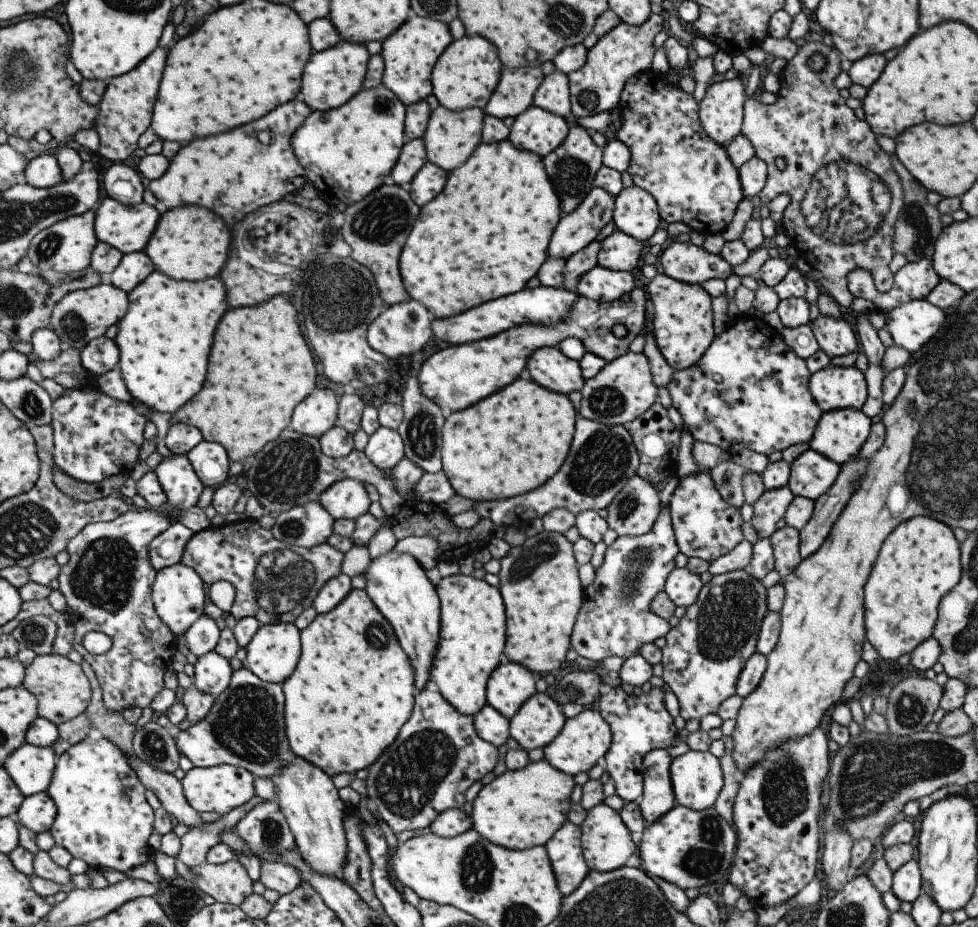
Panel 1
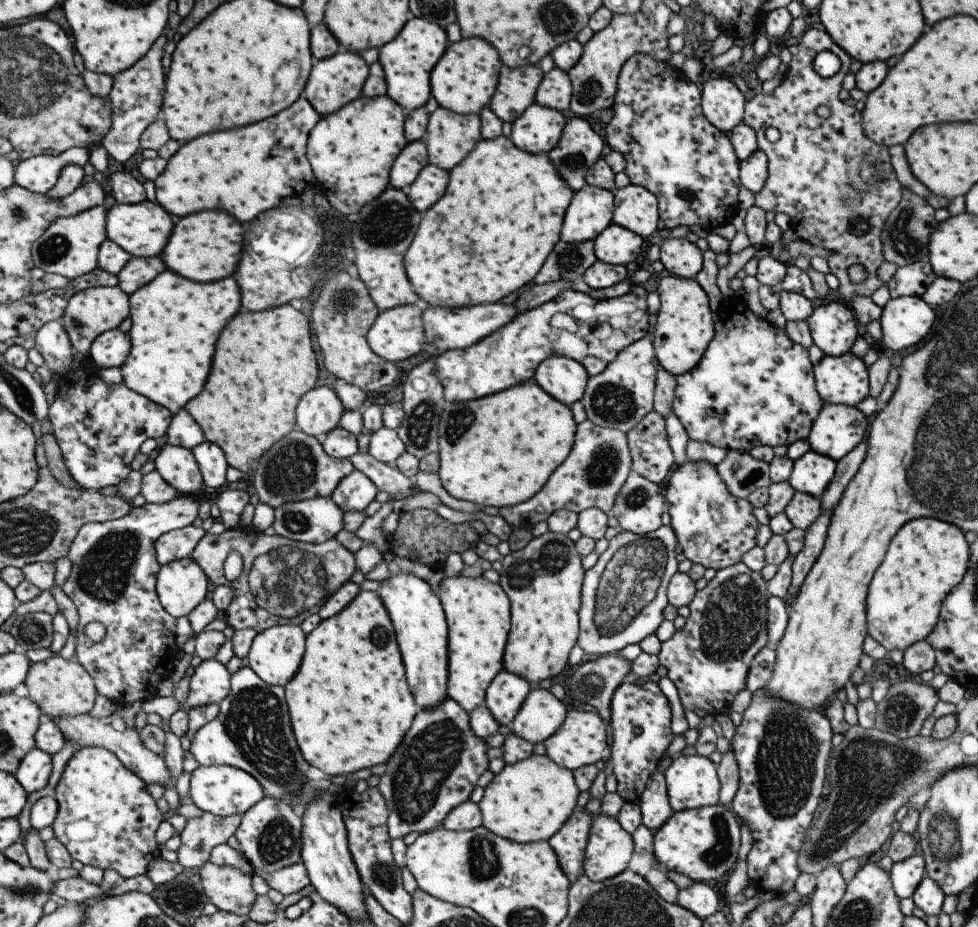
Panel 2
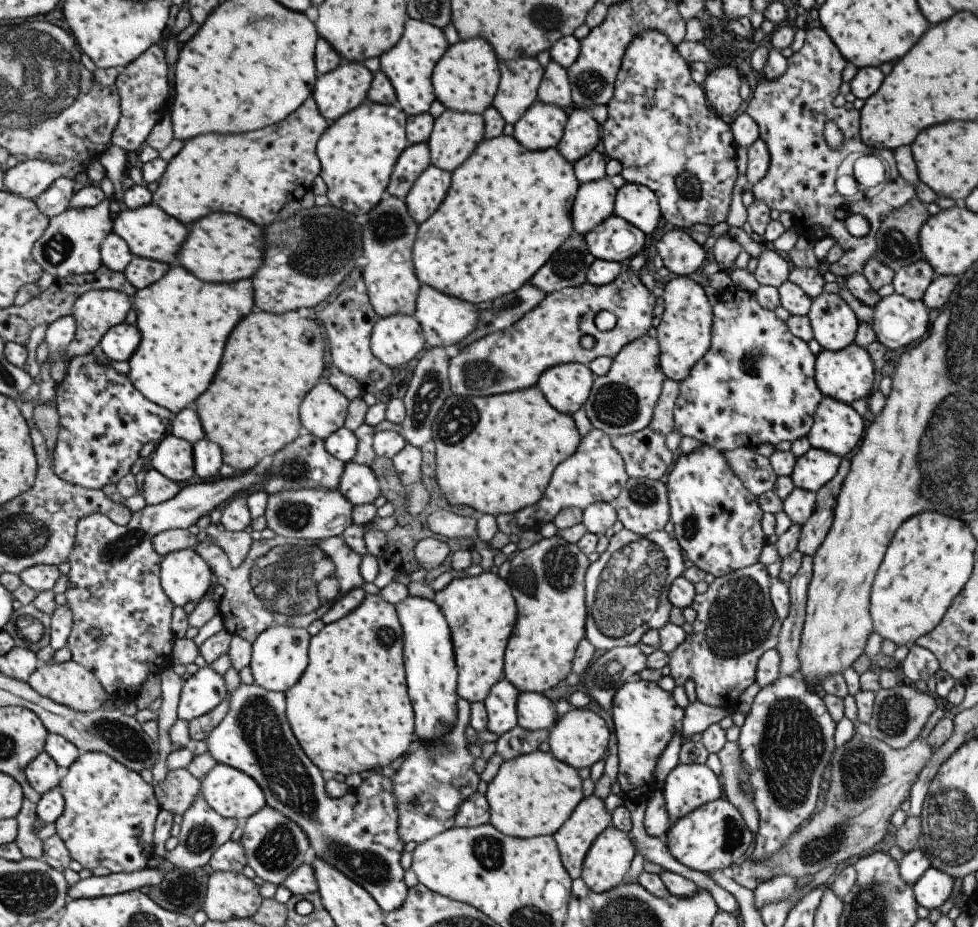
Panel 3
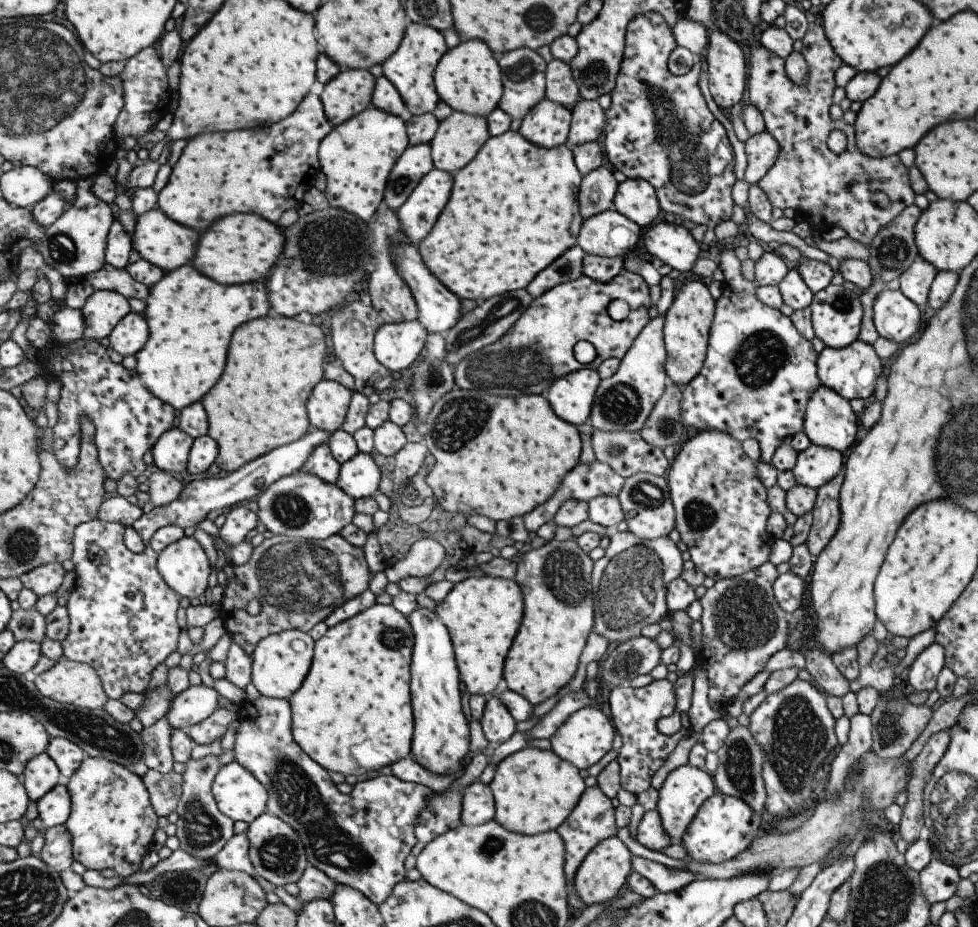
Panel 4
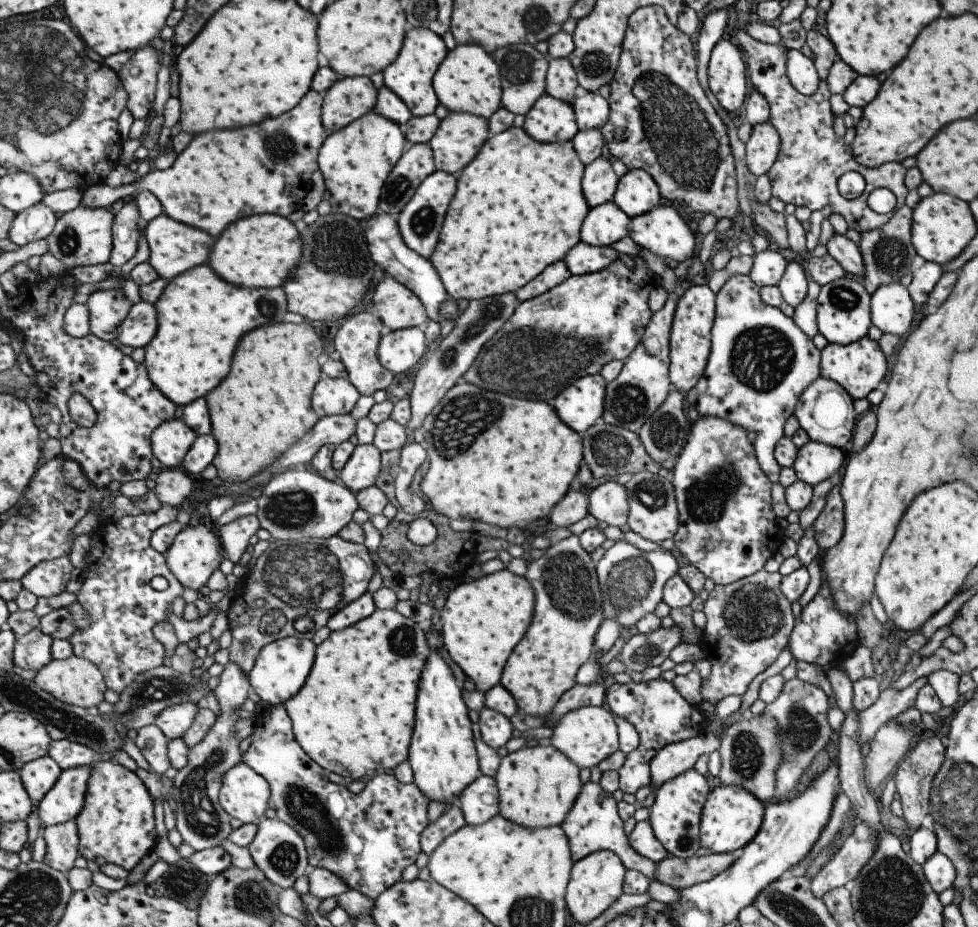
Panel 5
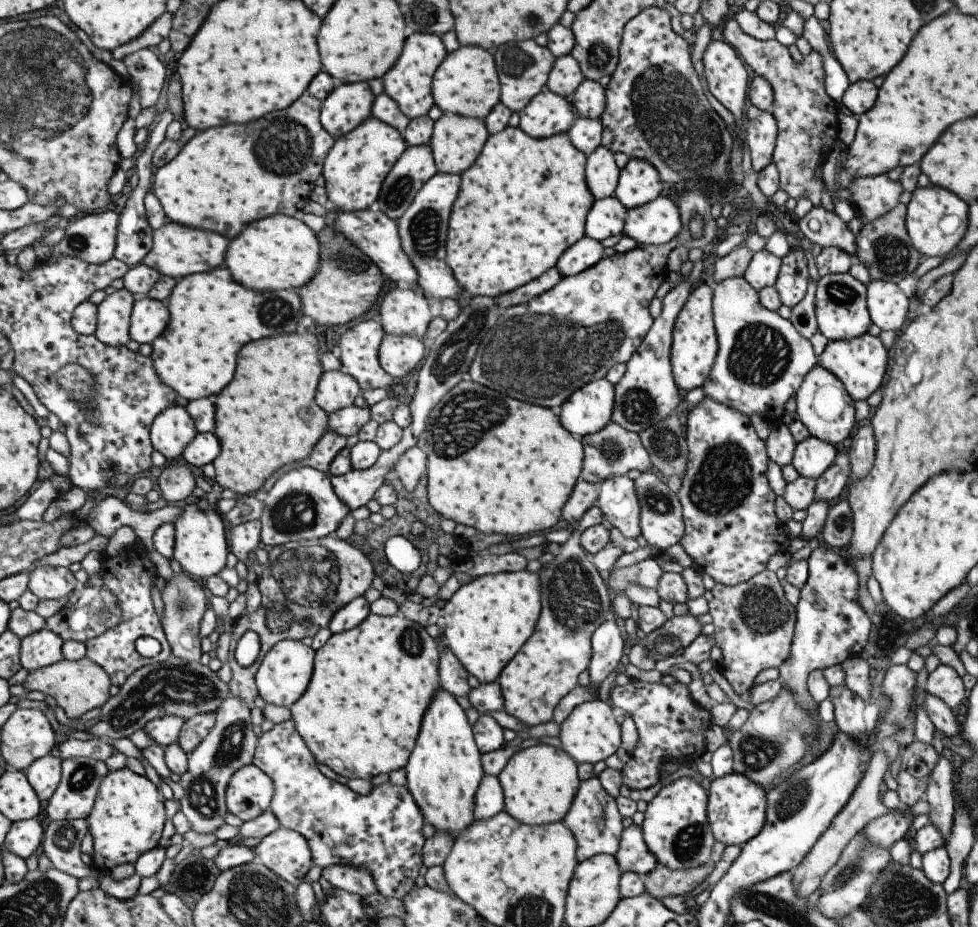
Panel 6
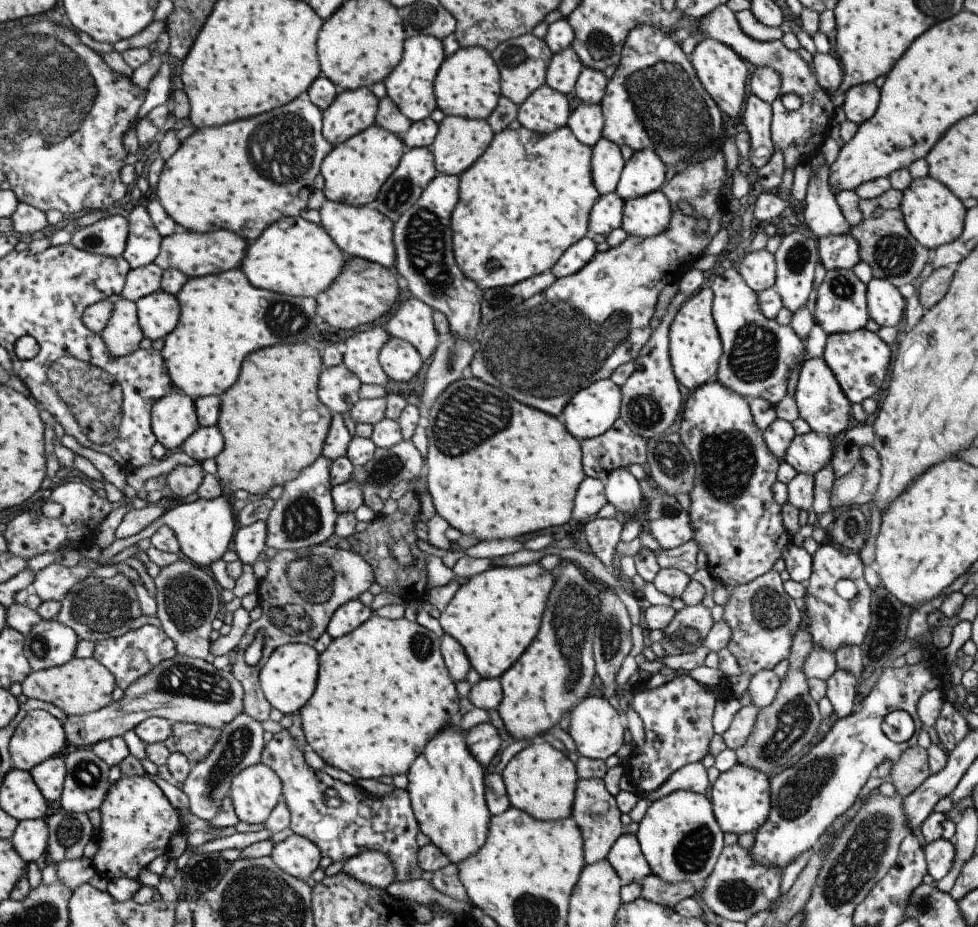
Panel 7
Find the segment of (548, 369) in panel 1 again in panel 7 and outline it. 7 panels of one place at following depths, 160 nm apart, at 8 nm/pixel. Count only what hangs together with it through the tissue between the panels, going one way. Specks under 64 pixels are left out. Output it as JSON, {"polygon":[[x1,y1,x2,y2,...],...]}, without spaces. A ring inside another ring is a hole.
{"polygon":[[599,379,578,390,560,418,573,438,584,441,603,434,616,421,620,406,620,387,609,379]]}

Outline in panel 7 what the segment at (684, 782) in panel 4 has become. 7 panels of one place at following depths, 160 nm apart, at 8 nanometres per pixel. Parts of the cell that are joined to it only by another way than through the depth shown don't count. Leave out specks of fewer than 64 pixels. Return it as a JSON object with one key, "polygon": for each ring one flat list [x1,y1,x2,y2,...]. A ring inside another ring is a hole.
{"polygon":[[676,790,660,799,649,802,643,818,638,822,638,829,634,834,641,854,647,861,650,874,658,876,666,883,690,882,695,888,712,871,723,846,723,832,714,817,711,802,702,794,693,791]]}

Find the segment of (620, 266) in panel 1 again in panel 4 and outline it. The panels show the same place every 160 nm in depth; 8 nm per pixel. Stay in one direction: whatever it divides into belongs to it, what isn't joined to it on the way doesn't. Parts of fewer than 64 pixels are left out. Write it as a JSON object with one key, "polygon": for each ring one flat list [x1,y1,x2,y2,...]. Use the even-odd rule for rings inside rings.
{"polygon":[[615,209,582,221,576,244,584,253,625,257,640,245,641,227]]}

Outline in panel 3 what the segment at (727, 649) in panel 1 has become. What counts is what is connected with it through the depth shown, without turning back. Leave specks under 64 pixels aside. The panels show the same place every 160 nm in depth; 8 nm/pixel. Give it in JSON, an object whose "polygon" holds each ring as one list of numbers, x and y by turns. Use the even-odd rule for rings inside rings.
{"polygon":[[754,563,724,576,715,577,703,594,695,594,690,605,695,610,695,621,691,624,692,631,685,636,679,646,667,654,669,676,675,682,675,686,683,687,686,681,691,680,696,698,702,704,725,709,728,713,736,709,740,694,754,683,759,656,777,645,781,621,778,620,771,606,768,586,769,577,765,566]]}

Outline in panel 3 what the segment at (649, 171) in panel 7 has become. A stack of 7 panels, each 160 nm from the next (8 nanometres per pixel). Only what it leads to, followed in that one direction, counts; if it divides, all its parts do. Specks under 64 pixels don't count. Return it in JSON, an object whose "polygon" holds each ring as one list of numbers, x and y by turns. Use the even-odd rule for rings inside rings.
{"polygon":[[625,183,616,190,613,215,629,222,643,235,651,234,660,218,655,194,649,188,634,183]]}

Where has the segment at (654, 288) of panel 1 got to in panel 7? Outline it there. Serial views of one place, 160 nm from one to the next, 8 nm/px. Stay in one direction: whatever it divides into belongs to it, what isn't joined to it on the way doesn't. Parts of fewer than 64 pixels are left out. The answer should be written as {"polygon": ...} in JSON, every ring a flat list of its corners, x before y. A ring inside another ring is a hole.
{"polygon":[[704,288,690,296,675,312,668,328,668,355,679,386,689,390,712,380,722,353,719,335,711,314,712,290]]}

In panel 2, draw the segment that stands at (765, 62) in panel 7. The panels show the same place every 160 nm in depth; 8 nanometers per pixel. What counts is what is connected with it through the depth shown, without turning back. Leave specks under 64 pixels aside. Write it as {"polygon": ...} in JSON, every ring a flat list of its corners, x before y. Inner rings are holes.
{"polygon":[[809,28,804,30,801,39,796,44,797,52,792,55,788,69,780,83,773,89,771,94,757,93,751,100,745,100,742,122,755,131,756,143,759,149,766,154,768,167,766,170,766,179,761,190,753,193,754,204,761,207,761,210,773,210,773,212,783,212,790,218,790,228,797,234,802,241,810,245,818,246,832,252,832,255,825,259,828,264,827,272,833,274,838,280,837,294,838,300,849,303,853,295,863,295,870,297,874,290,883,285,877,278,876,270,884,261,882,255,882,244,880,241,880,230,886,221,887,215,901,200,903,188,899,181,887,180,879,184,879,190,871,190,863,194,857,194,847,184,845,176,847,162,851,158,862,158,873,161,879,169,885,168,885,172,892,170,888,147,879,146,871,142,862,129,861,115,855,107,845,105,843,101,837,98,837,93,841,90,841,80,848,73,851,58,837,46,825,30],[821,51,833,53,840,62,839,70,833,76,823,78,819,76,812,67,814,56],[819,105,826,105,830,109,828,118,821,119,815,114,815,108],[773,127,779,133,779,138,773,143,765,139,765,129],[853,218,863,218,869,229,863,236,855,236,849,232,849,221],[853,265,861,265,869,278,864,286,852,284,849,280,847,269]]}

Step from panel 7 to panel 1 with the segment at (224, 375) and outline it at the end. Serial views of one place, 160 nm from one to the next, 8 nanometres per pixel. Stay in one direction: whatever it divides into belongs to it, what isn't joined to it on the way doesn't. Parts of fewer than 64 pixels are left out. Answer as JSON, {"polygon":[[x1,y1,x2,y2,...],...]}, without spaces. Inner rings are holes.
{"polygon":[[156,270,128,295,130,309,127,316,117,324,118,334,115,337,121,349,119,368,133,398,145,403,153,411,174,415,204,388,217,326,220,326,225,313,231,308,228,286,221,277,204,281,180,281]]}

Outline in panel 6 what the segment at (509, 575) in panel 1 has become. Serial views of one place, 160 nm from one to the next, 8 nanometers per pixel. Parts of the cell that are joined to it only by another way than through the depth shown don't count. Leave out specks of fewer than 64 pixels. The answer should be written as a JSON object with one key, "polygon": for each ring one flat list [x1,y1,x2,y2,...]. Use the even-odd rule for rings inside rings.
{"polygon":[[595,504,587,508,579,518,570,537,560,545,559,553,553,560,539,569,540,613,531,633,515,656,504,666,496,678,502,694,502,710,516,718,525,729,534,728,541,723,551,722,553,708,571,688,577,685,577,676,588,667,590,661,590,638,593,630,611,616,611,607,607,596,607,586,601,581,595,565,588,559,588,554,580,545,580,534,592,525,600,524,602,518,599,507]]}

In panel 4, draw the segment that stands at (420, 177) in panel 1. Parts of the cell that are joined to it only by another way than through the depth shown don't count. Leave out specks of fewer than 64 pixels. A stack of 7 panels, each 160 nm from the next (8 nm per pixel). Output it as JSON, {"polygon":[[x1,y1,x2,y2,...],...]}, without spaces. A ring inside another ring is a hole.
{"polygon":[[431,169,394,212,407,242,417,246,429,234,452,189,452,174]]}

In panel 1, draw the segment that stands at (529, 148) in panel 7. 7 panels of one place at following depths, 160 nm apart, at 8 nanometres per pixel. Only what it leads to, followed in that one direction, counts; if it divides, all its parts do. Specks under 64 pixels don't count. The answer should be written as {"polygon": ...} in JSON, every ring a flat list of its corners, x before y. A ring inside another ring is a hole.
{"polygon":[[508,139,494,143,480,142,460,167,446,173,446,181,441,194,437,194,437,198,427,202,427,206,419,207,421,212,418,213,416,221,402,246,398,258,398,269,409,298,425,306,430,312,431,318,447,318,484,302,516,293,525,287,529,278,536,276,536,272,548,256,547,249,551,233,557,221,561,218,560,202,556,190,553,188,552,182,549,182,549,177,540,159,541,157,538,154,517,150]]}

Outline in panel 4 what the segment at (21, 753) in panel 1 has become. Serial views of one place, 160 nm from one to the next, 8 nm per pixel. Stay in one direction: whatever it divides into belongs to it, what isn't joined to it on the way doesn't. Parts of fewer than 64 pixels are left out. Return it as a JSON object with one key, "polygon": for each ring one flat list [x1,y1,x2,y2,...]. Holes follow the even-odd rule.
{"polygon":[[47,752,29,762,22,779,32,802,36,803,65,781,60,766]]}

